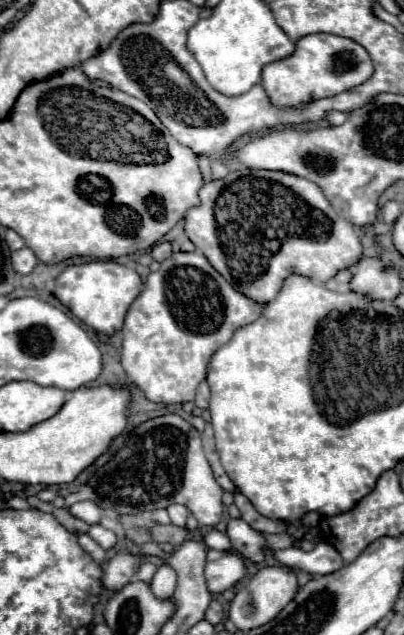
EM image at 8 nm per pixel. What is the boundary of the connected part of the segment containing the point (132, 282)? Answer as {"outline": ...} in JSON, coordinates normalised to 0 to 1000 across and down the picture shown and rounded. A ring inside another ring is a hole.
{"outline":[[[220,411],[196,417],[171,417],[136,439],[136,468],[171,483],[171,490],[215,509],[240,524],[280,528],[304,515],[309,493],[349,458],[349,436],[285,411]]]}

